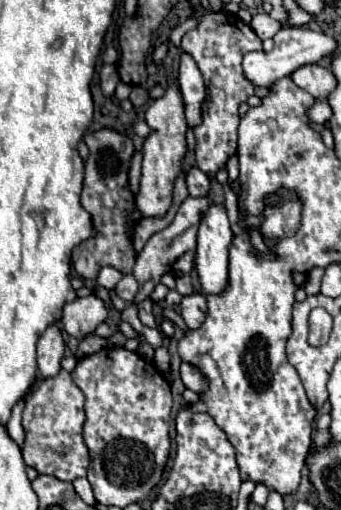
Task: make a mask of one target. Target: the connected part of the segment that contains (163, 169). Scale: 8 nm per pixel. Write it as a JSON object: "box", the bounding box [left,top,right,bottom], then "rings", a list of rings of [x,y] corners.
{"box":[136,81,186,217],"rings":[[[172,81],[166,89],[166,95],[156,99],[146,111],[146,123],[152,133],[144,141],[144,161],[142,161],[142,177],[140,191],[136,195],[136,209],[142,217],[164,217],[174,203],[174,181],[182,173],[182,161],[186,155],[186,117],[182,107],[182,95],[178,91],[176,81]]]}

